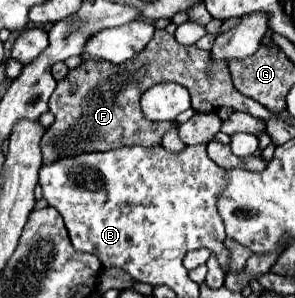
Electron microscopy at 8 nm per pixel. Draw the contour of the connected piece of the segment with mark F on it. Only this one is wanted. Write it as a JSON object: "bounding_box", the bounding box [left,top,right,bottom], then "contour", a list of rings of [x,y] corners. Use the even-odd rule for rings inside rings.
{"bounding_box":[41,30,271,164],"contour":[[[155,30],[151,42],[125,64],[109,64],[103,60],[83,60],[81,66],[73,68],[65,80],[57,82],[53,96],[49,98],[49,110],[55,122],[45,130],[41,138],[43,164],[63,160],[65,156],[79,156],[97,150],[115,150],[121,146],[157,146],[173,126],[173,122],[154,123],[145,120],[139,108],[139,98],[145,90],[161,82],[183,84],[191,94],[191,108],[197,112],[213,112],[221,106],[247,112],[255,118],[269,120],[271,112],[255,100],[243,96],[231,82],[225,60],[219,64],[211,58],[211,52],[199,50],[197,46],[181,46],[165,30]],[[71,84],[79,84],[75,94],[69,92]]]}

